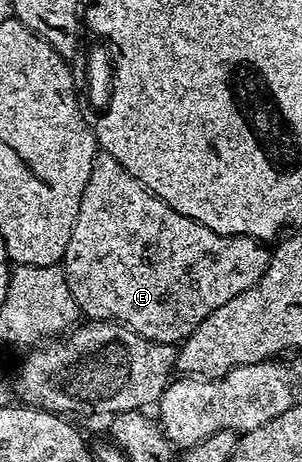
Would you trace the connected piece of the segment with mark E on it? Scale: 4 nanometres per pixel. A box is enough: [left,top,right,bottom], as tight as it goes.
[63,151,270,346]

